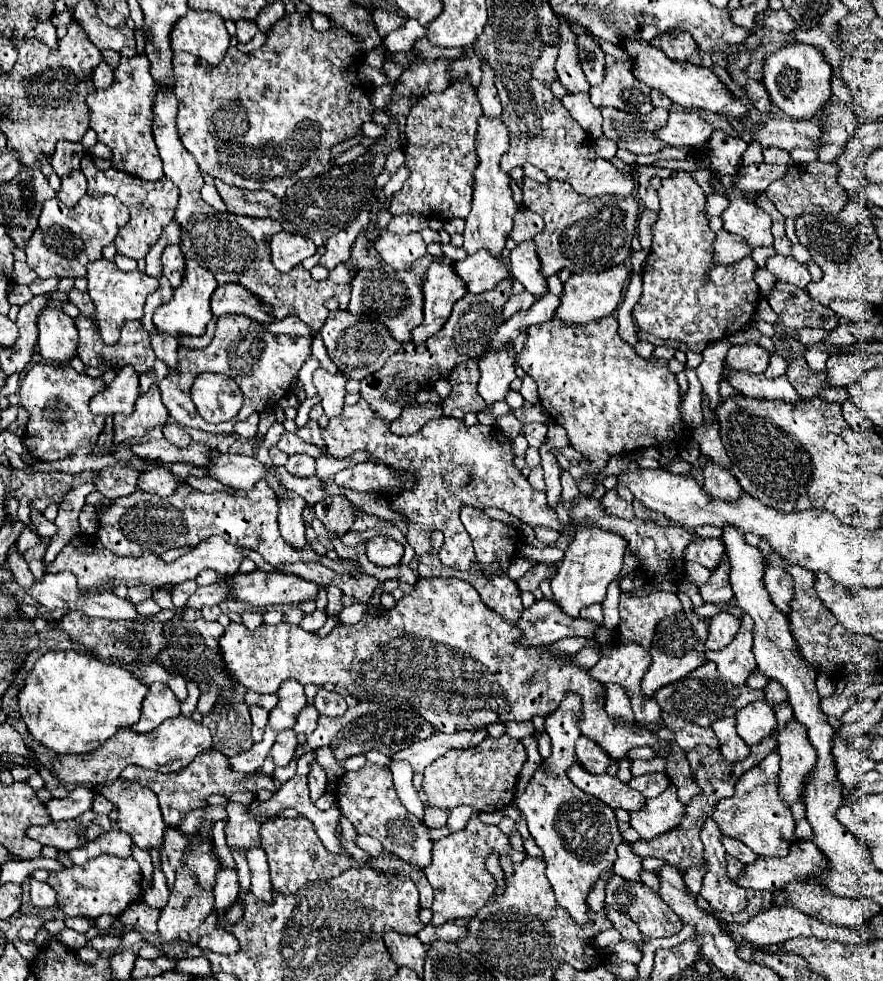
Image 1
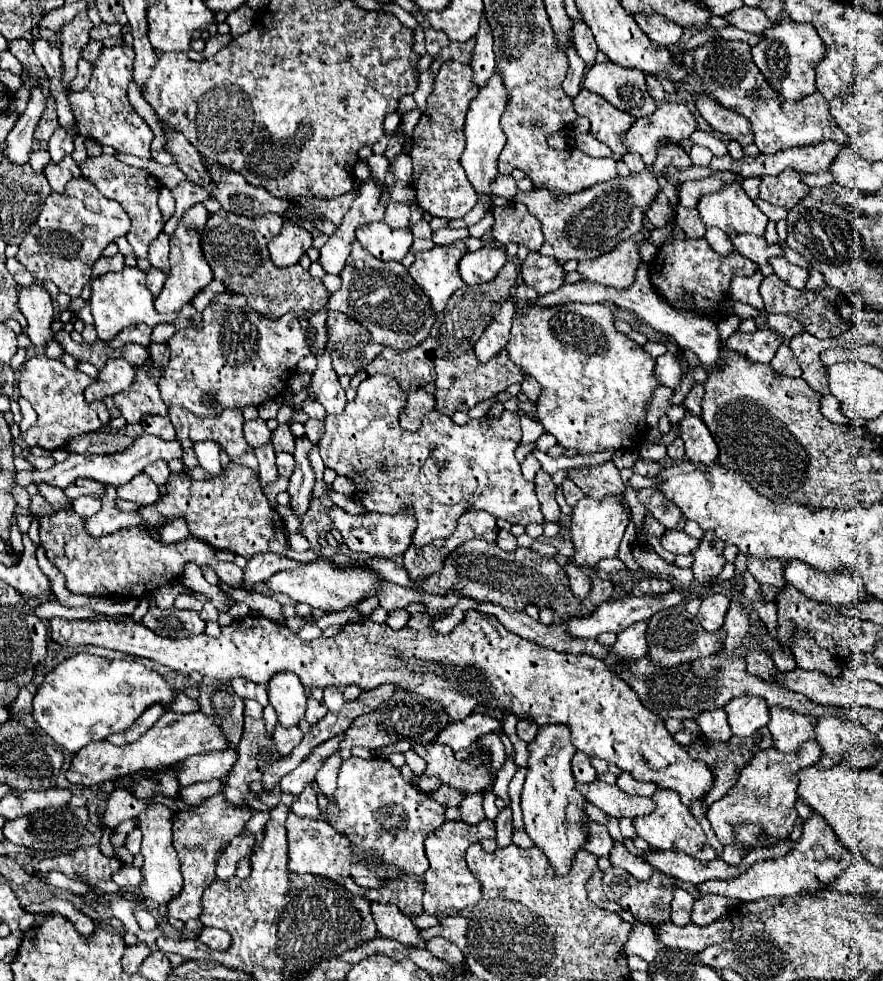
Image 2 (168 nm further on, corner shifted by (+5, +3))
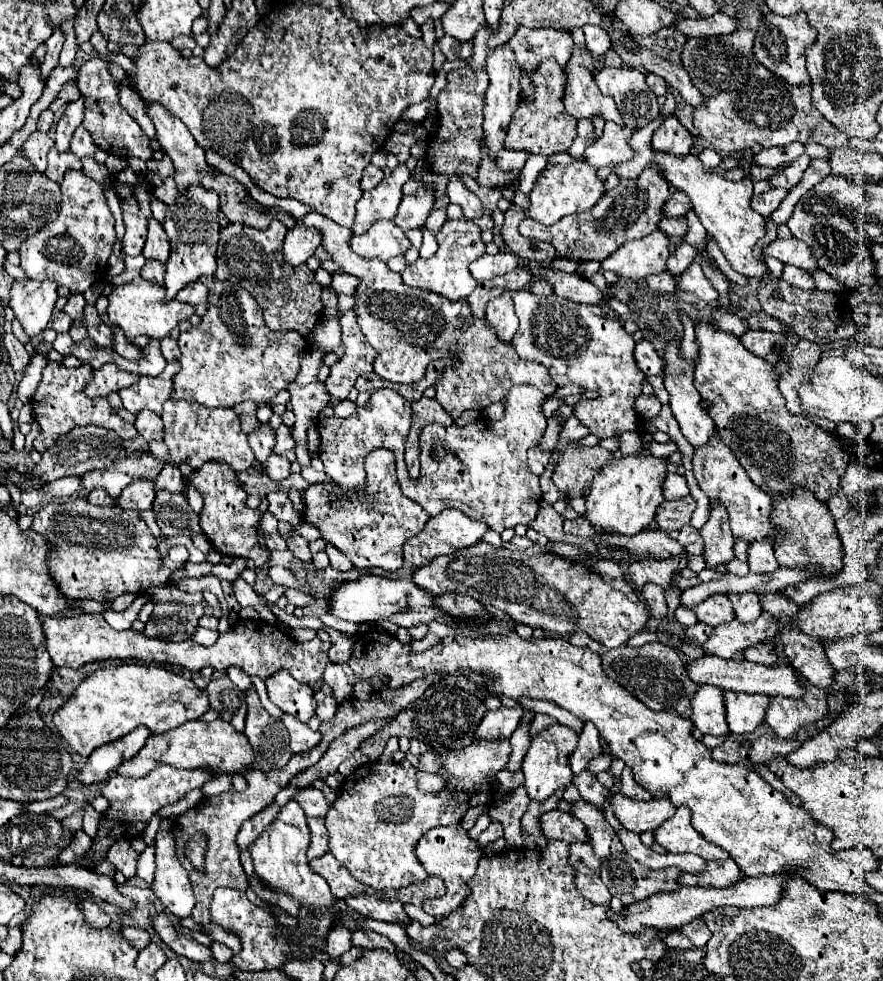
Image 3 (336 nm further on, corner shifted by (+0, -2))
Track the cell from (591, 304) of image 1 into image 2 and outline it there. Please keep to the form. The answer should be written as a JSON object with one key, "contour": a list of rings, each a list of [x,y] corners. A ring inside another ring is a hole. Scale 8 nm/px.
{"contour":[[[624,240],[624,244],[608,252],[608,256],[578,262],[578,274],[586,282],[596,282],[602,286],[624,290],[632,286],[638,262],[640,254],[636,240]]]}

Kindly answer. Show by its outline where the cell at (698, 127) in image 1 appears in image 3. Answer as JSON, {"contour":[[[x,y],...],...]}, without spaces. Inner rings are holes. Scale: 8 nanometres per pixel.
{"contour":[[[607,121],[603,135],[585,149],[587,165],[599,169],[599,167],[619,165],[629,161],[633,157],[633,149],[627,143],[631,133],[633,129],[625,129],[613,121]]]}

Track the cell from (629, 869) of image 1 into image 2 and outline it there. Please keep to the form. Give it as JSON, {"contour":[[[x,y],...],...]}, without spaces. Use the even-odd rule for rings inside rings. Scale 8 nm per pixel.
{"contour":[[[592,822],[592,836],[588,836],[588,852],[594,852],[596,856],[610,856],[614,850],[614,838],[608,834],[608,828],[602,824]]]}

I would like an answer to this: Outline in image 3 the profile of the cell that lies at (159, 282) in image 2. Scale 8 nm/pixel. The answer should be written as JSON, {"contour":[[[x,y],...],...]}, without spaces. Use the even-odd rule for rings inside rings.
{"contour":[[[147,259],[147,263],[145,263],[145,267],[141,269],[141,277],[145,277],[147,281],[151,281],[151,283],[159,283],[159,285],[163,285],[163,277],[165,277],[165,265],[161,263],[161,261],[157,261],[157,259]]]}

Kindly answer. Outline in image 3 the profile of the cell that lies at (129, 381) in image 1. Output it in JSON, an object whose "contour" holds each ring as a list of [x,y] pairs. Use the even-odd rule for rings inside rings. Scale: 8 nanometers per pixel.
{"contour":[[[105,363],[101,369],[93,371],[93,381],[87,383],[85,395],[87,397],[105,397],[111,391],[119,391],[119,389],[125,389],[127,385],[133,385],[137,379],[139,379],[139,375],[121,371],[113,363]]]}

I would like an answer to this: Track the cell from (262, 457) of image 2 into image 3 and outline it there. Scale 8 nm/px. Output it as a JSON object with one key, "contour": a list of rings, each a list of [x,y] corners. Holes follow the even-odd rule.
{"contour":[[[261,423],[247,437],[249,437],[249,445],[251,445],[255,457],[259,461],[265,461],[265,457],[269,457],[269,453],[273,451],[273,445],[275,445],[275,431],[271,429],[271,425],[269,423]]]}

